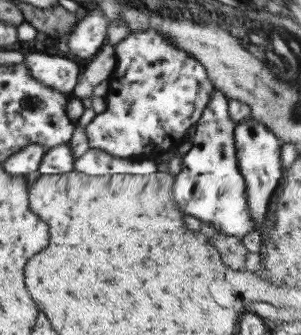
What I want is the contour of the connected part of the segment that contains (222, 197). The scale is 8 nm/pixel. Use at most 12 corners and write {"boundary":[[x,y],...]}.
{"boundary":[[214,90],[180,158],[178,212],[240,239],[255,228],[235,124]]}

